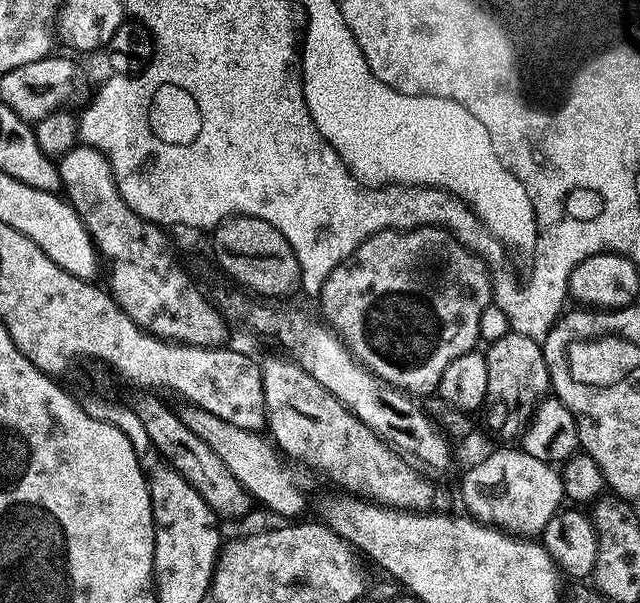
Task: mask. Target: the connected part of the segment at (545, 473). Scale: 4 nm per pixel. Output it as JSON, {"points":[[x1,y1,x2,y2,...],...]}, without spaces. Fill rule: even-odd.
{"points":[[519,447,500,449,489,457,488,454,481,456,478,465,465,470,463,477,465,510,475,520,517,539,539,538,565,500,559,472,549,462,534,459,534,455]]}

